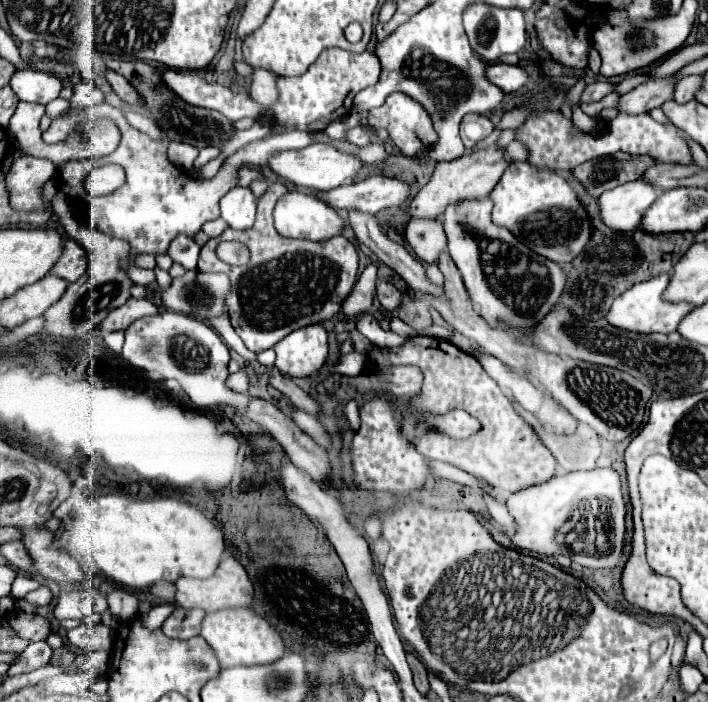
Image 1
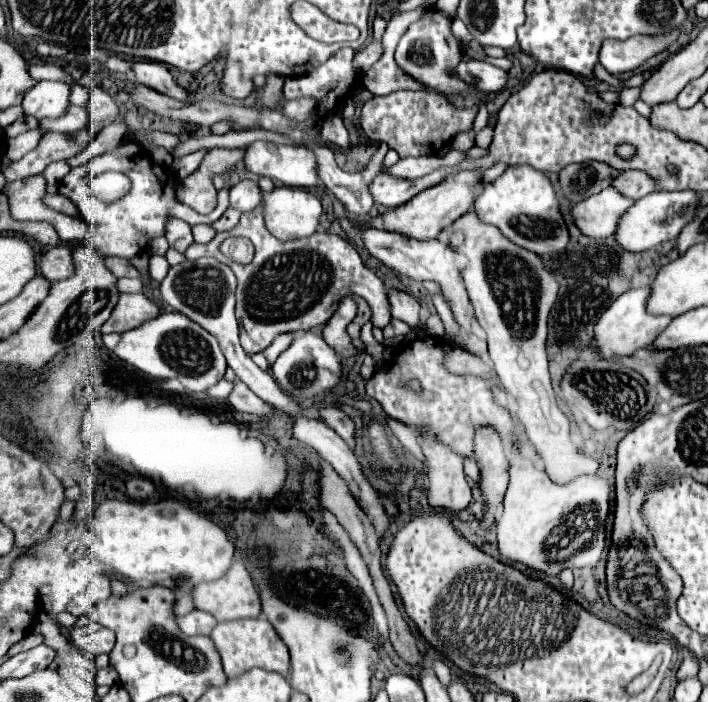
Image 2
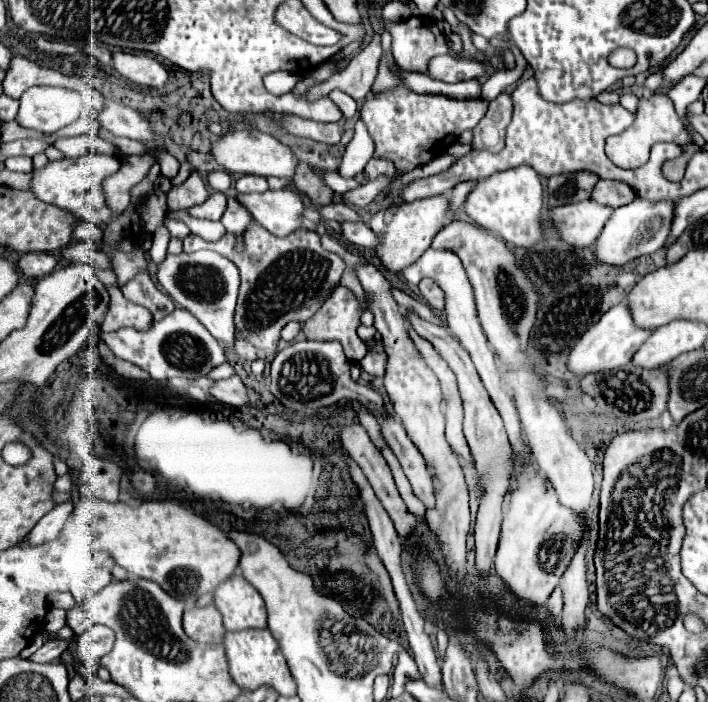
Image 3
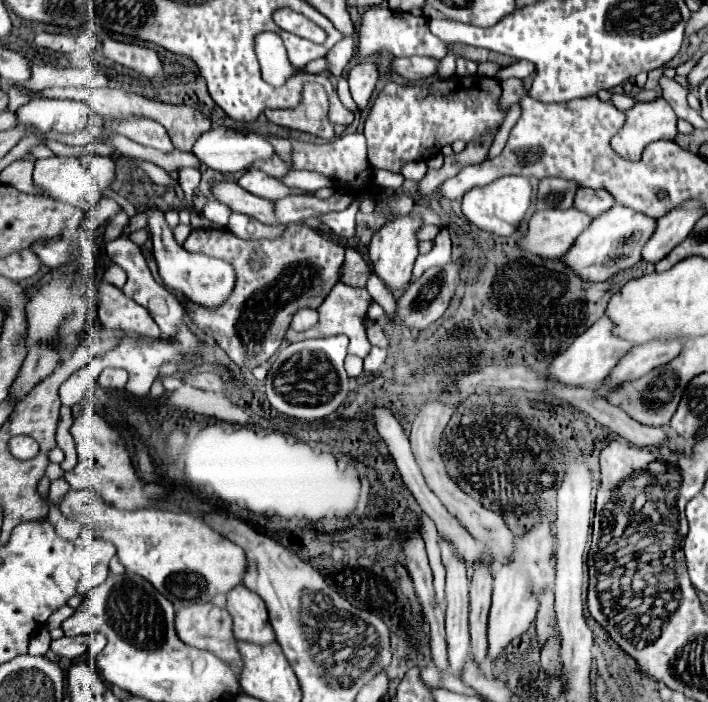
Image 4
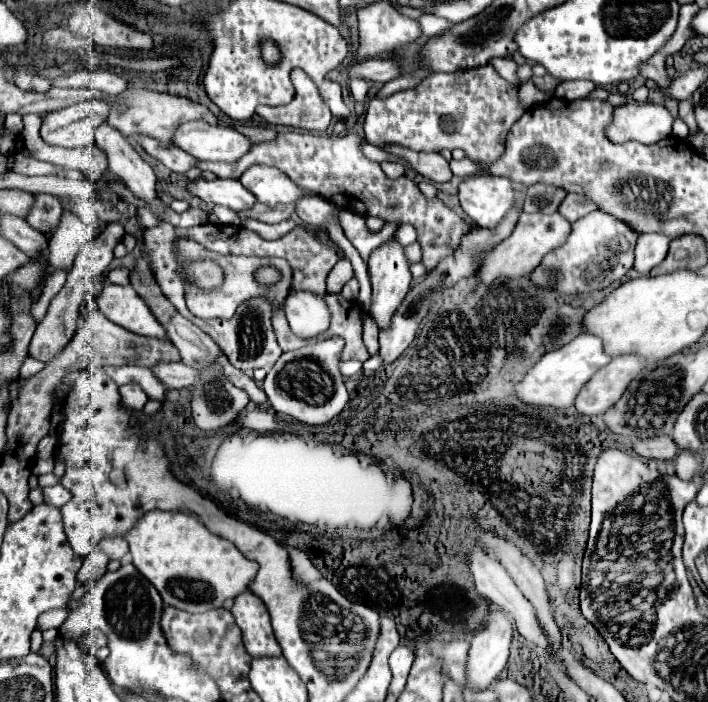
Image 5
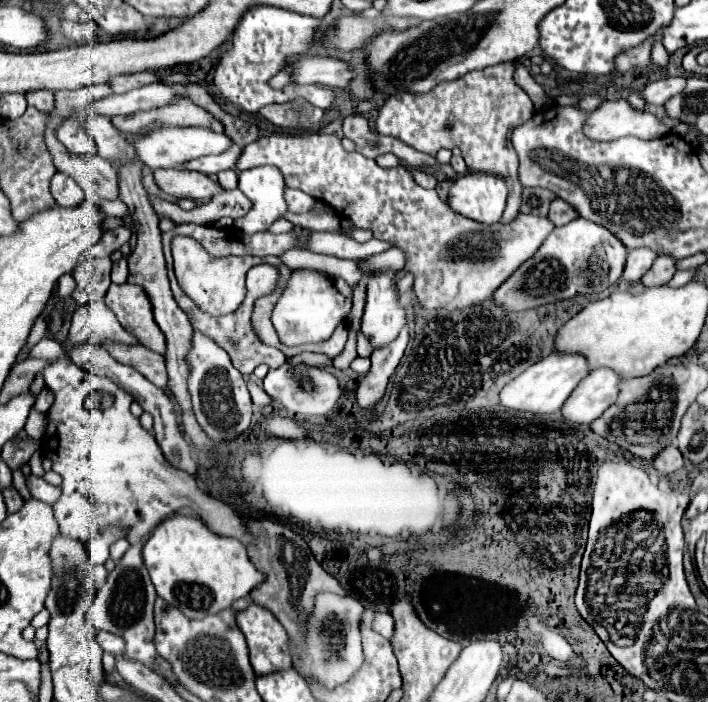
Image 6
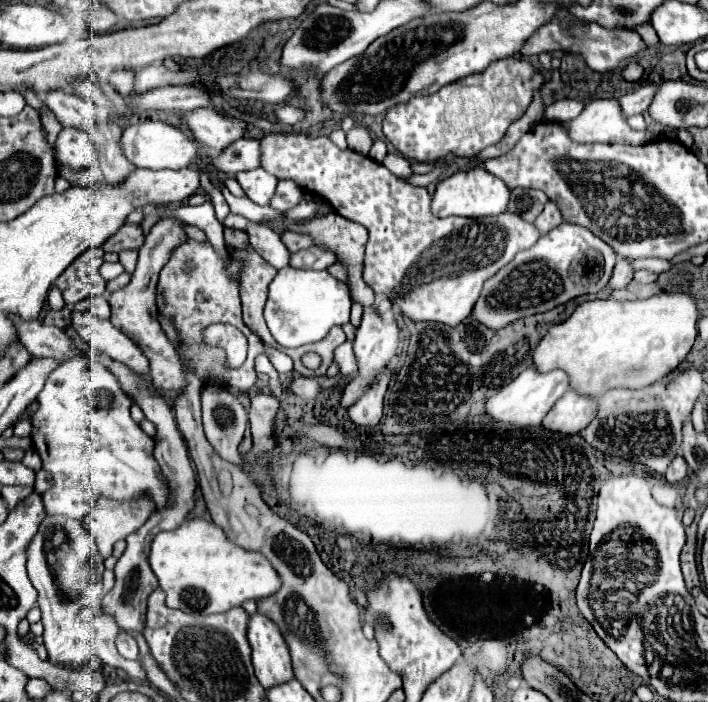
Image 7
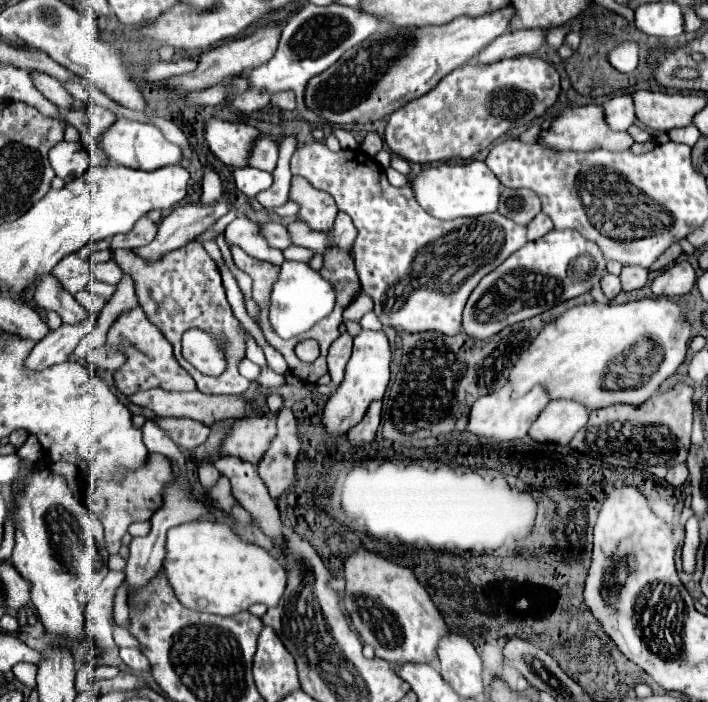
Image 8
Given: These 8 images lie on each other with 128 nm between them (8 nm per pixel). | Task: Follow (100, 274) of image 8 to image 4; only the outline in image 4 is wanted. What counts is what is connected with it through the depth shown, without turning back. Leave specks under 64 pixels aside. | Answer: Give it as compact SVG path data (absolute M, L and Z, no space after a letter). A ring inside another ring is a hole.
M110 266L108 270L106 270L106 274L104 274L104 280L108 282L108 284L114 284L116 288L122 288L124 284L126 284L126 272L120 268L120 266Z

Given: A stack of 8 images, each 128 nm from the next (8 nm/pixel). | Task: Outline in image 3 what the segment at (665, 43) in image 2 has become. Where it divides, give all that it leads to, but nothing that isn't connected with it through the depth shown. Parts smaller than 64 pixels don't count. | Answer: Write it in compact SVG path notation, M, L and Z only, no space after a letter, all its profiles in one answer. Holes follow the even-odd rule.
M618 48L612 56L610 56L610 64L616 68L632 68L636 64L636 54L628 48Z

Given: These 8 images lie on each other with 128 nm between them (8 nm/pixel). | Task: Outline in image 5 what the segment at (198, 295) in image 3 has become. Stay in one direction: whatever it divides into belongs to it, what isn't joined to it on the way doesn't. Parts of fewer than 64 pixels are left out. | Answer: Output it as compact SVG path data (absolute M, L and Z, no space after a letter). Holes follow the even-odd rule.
M106 122L96 128L96 146L106 154L108 170L116 174L132 192L146 202L150 202L156 210L162 208L162 202L156 196L154 184L156 176L150 164L146 164L140 154L130 146L130 142L116 132L116 128L108 126Z

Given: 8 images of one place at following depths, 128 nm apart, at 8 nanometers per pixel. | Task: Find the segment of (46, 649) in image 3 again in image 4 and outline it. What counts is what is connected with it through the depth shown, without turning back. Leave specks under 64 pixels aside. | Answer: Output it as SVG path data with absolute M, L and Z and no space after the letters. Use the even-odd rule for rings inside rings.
M84 634L84 636L74 636L74 638L60 638L60 640L54 640L52 642L52 650L58 654L58 656L64 656L64 658L78 658L82 656L92 644L92 636L90 634Z

